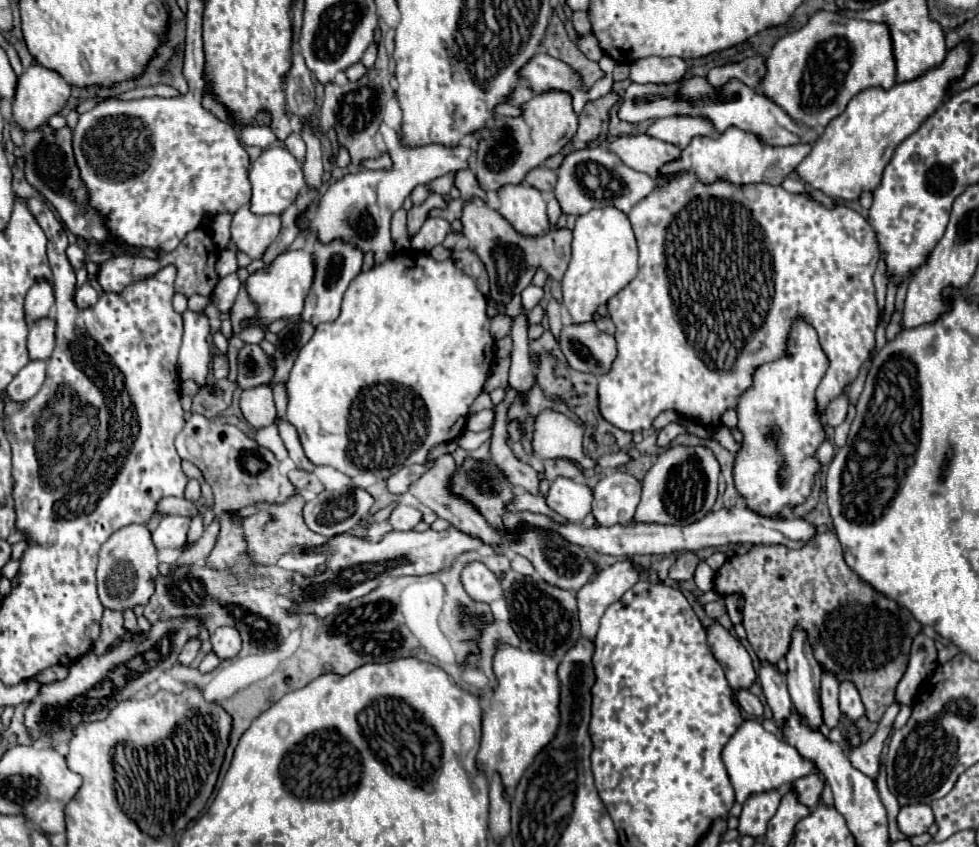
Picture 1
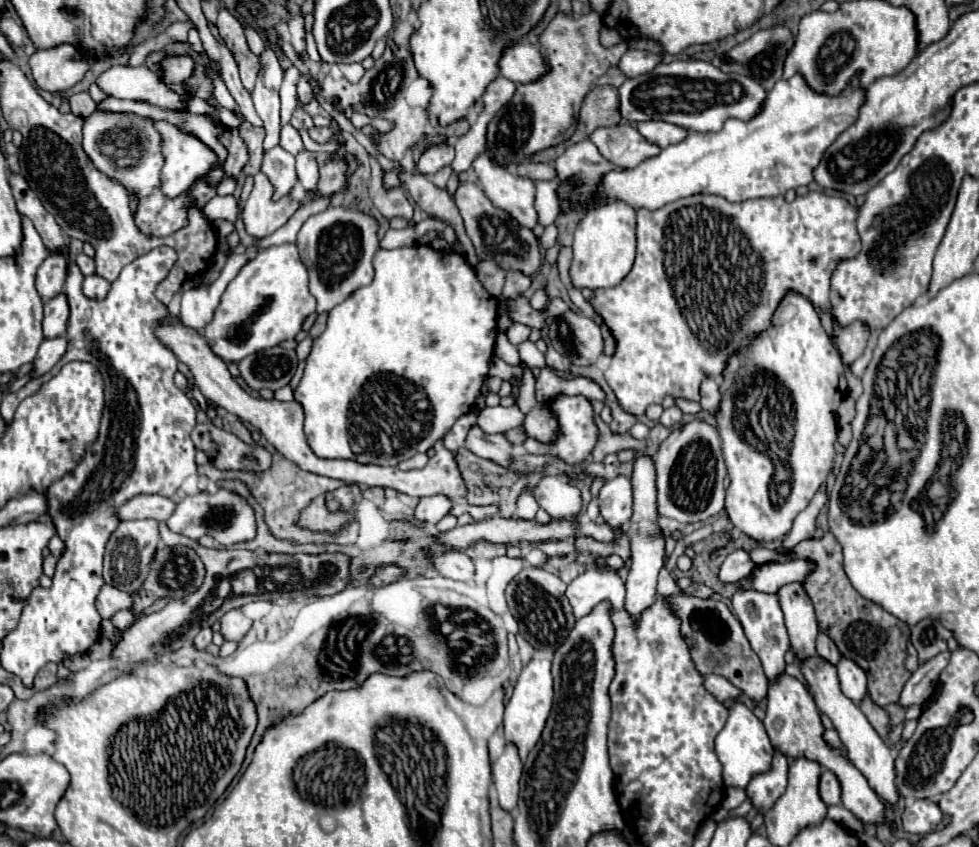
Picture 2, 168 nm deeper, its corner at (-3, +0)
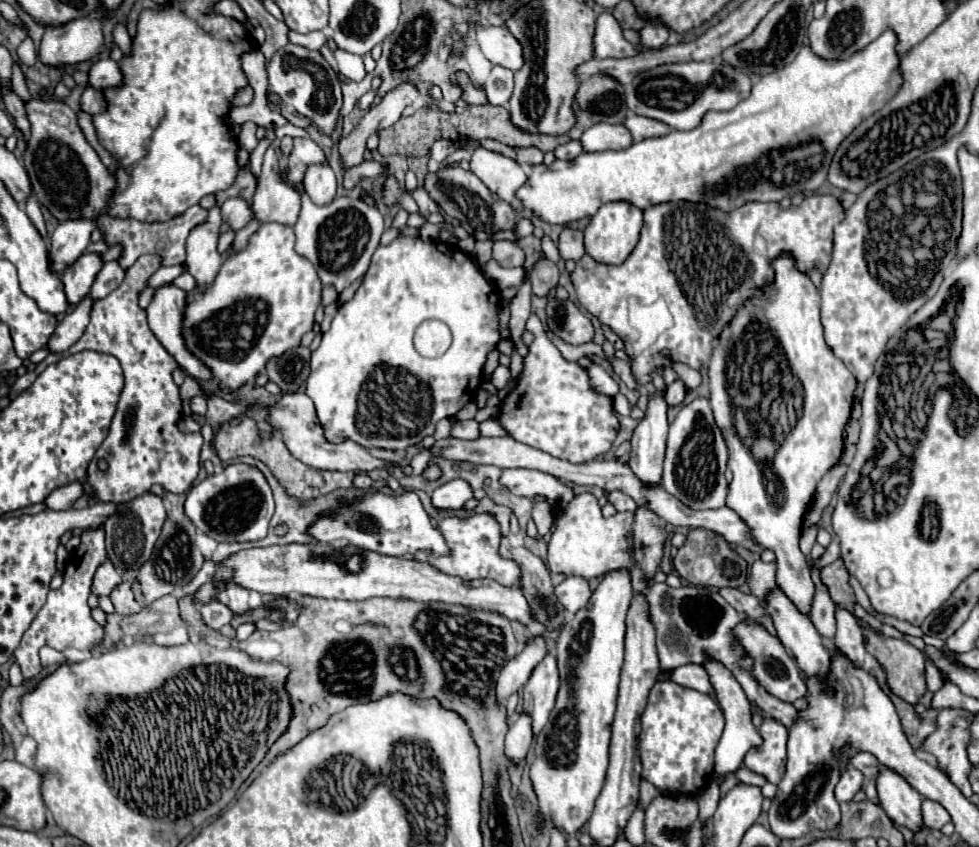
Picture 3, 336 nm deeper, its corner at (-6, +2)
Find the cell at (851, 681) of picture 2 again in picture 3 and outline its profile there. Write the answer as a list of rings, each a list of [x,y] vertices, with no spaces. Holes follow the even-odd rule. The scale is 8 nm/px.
[[[839,607],[835,611],[835,617],[837,617],[837,635],[835,635],[837,653],[845,655],[845,659],[849,659],[855,667],[863,667],[867,651],[863,645],[863,635],[861,627],[857,625],[857,619],[853,617],[853,613]]]

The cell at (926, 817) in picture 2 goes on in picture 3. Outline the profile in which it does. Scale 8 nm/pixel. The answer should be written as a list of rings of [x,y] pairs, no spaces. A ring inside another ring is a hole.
[[[923,799],[921,815],[923,815],[925,827],[929,827],[929,829],[941,829],[945,823],[951,821],[951,817],[945,811],[945,807],[939,805],[937,801],[931,801],[931,799]]]

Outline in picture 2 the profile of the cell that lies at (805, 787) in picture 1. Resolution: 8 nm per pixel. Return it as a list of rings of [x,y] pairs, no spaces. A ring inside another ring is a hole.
[[[824,769],[822,771],[822,781],[820,781],[820,797],[826,801],[826,805],[840,805],[840,781],[838,777],[830,771],[830,769]]]

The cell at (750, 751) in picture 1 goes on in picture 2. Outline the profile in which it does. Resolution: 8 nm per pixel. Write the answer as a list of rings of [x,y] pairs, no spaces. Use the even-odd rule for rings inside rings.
[[[734,701],[728,711],[728,721],[724,729],[716,735],[716,755],[722,763],[722,781],[726,787],[746,787],[750,777],[770,769],[774,749],[770,739],[766,737],[766,731],[762,729],[762,721],[758,721],[744,703]]]

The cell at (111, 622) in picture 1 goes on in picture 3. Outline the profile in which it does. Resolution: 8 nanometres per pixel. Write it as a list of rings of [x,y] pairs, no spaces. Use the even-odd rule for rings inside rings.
[[[105,561],[105,563],[97,569],[97,573],[95,573],[95,579],[93,579],[93,585],[91,585],[93,595],[97,595],[97,597],[101,597],[101,595],[111,595],[111,591],[113,591],[117,585],[121,585],[119,573],[117,573],[115,567],[111,565],[111,561]]]

